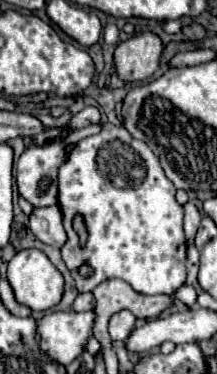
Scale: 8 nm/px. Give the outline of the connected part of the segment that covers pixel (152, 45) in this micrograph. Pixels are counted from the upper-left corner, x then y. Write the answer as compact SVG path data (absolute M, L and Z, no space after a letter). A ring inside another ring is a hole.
M139 32L115 50L115 66L119 76L127 80L147 80L159 68L163 42L157 34Z

